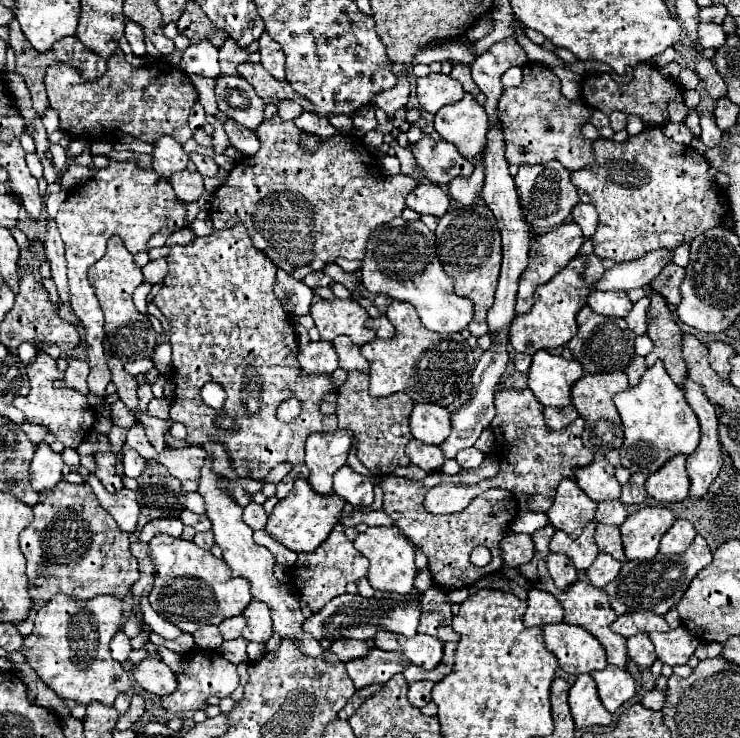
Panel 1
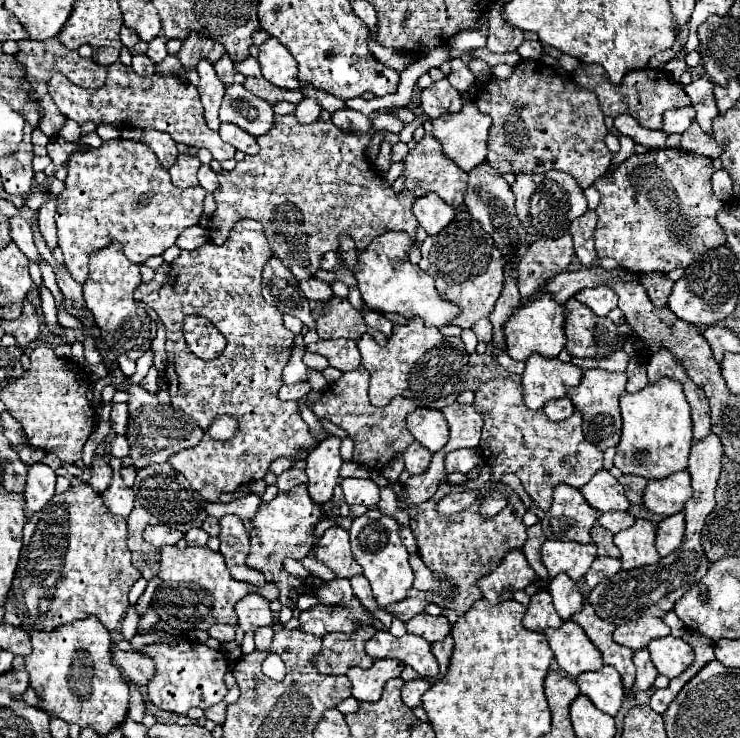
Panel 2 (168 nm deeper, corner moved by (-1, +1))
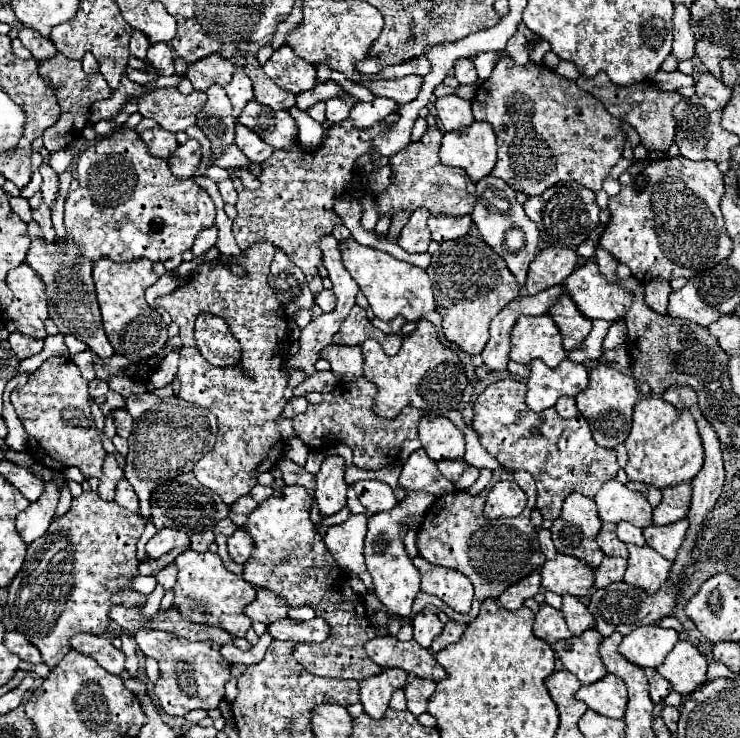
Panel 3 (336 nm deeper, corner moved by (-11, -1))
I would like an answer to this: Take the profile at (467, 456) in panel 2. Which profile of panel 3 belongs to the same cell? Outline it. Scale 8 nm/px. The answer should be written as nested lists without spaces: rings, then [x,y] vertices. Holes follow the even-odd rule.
[[[457,459],[457,461],[439,461],[437,467],[439,467],[439,471],[441,471],[441,475],[443,475],[445,479],[449,479],[451,483],[455,483],[455,481],[459,479],[459,475],[461,475],[469,465],[467,465],[463,459]]]

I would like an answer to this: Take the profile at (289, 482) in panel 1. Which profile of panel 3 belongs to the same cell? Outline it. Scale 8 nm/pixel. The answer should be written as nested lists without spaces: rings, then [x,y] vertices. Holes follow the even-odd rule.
[[[283,455],[283,457],[279,459],[277,467],[279,467],[279,471],[283,473],[285,485],[303,485],[303,487],[309,489],[309,491],[315,489],[315,479],[313,479],[313,475],[307,473],[303,467],[295,465],[289,457]]]

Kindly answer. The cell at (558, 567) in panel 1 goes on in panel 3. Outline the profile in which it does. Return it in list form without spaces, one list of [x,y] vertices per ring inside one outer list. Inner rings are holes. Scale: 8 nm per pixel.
[[[563,595],[563,609],[561,611],[565,615],[565,621],[567,621],[567,627],[569,627],[571,635],[581,635],[583,631],[595,627],[593,615],[573,595]]]

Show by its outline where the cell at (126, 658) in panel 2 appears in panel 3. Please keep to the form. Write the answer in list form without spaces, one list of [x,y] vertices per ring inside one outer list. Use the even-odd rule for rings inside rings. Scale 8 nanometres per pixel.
[[[79,633],[75,637],[71,637],[69,641],[71,649],[93,657],[103,669],[107,669],[113,675],[121,675],[123,673],[123,651],[115,649],[111,645],[109,639],[105,637],[97,637],[97,635],[87,635],[87,633]]]

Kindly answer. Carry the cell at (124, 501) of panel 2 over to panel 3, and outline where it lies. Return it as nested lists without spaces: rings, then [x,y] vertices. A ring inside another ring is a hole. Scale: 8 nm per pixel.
[[[121,479],[121,481],[117,483],[115,501],[117,501],[121,507],[129,509],[129,511],[137,511],[137,509],[139,509],[139,499],[137,499],[137,493],[133,491],[133,487],[131,487],[131,483],[129,483],[127,479]]]

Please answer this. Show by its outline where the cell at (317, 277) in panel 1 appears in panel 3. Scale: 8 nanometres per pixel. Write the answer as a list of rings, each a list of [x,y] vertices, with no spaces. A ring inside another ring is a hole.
[[[323,289],[317,297],[315,297],[315,303],[321,307],[321,311],[323,313],[331,313],[333,309],[335,309],[335,295],[333,295],[333,291],[329,291],[329,289]]]

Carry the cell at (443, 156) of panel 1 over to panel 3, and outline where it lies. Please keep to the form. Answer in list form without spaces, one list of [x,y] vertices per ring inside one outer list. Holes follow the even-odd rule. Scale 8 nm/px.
[[[427,127],[423,137],[419,141],[411,141],[407,147],[403,147],[399,153],[389,157],[389,167],[393,171],[391,185],[381,191],[375,197],[377,213],[379,217],[389,215],[391,219],[399,211],[413,213],[419,207],[425,207],[431,215],[451,215],[461,217],[469,215],[475,207],[475,183],[467,179],[465,171],[445,167],[439,159],[439,147],[441,147],[443,133],[439,127]]]

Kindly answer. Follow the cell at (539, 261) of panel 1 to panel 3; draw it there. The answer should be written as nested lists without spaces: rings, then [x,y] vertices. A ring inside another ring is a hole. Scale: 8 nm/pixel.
[[[547,247],[531,263],[527,275],[527,293],[537,295],[553,285],[561,285],[577,267],[577,253],[567,247]]]

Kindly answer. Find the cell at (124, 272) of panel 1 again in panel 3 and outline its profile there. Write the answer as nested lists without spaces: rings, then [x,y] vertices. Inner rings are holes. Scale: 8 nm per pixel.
[[[103,257],[93,267],[93,279],[97,287],[97,301],[101,307],[103,329],[115,353],[131,361],[147,359],[157,353],[167,341],[167,325],[163,323],[161,315],[155,313],[145,301],[145,289],[157,281],[157,275],[153,273],[153,263],[147,259],[115,263]]]

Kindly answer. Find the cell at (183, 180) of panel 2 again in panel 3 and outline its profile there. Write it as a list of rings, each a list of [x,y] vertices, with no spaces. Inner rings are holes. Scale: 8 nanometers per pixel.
[[[187,139],[185,143],[181,143],[175,153],[167,159],[173,175],[189,179],[193,175],[193,169],[199,167],[201,161],[201,145],[195,139]]]

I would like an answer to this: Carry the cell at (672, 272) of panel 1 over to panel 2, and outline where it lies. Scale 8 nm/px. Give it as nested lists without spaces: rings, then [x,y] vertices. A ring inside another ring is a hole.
[[[643,273],[639,283],[645,287],[649,299],[653,301],[655,307],[665,307],[667,305],[667,299],[671,295],[671,289],[673,289],[673,281],[663,275],[663,273]]]

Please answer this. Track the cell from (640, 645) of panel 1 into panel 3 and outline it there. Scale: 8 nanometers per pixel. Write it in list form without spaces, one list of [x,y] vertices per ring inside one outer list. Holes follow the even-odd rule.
[[[647,669],[645,673],[651,685],[651,701],[661,703],[671,693],[671,683],[667,683],[667,679],[663,679],[655,669]]]

